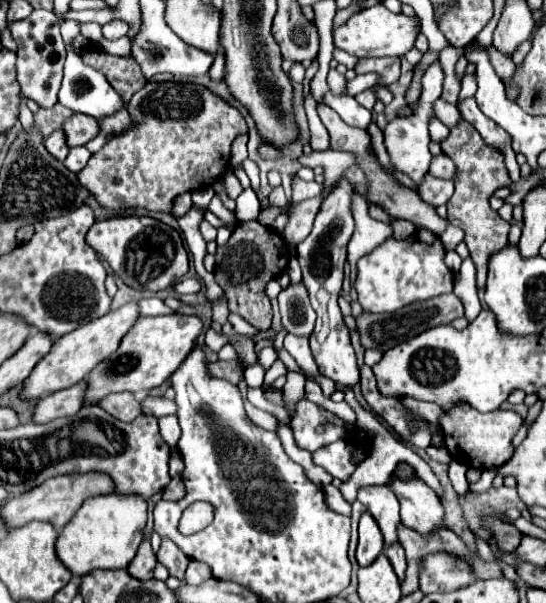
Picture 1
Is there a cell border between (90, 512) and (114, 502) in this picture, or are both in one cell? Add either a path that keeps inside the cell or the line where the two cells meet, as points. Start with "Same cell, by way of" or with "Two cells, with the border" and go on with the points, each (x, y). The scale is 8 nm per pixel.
Same cell, by way of (102, 512)

